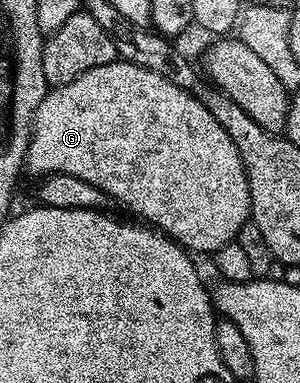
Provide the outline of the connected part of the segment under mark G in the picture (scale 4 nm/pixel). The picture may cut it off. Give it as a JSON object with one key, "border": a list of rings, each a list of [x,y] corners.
{"border":[[[123,60],[95,66],[82,72],[82,76],[70,80],[70,84],[49,89],[48,95],[42,100],[42,104],[38,104],[36,115],[32,118],[32,135],[28,141],[26,166],[27,169],[32,169],[36,176],[69,174],[91,180],[99,190],[108,194],[109,199],[116,201],[117,198],[118,201],[125,202],[137,214],[133,214],[137,219],[143,220],[161,234],[167,234],[185,250],[195,252],[197,255],[198,253],[211,255],[227,242],[234,242],[237,232],[250,221],[252,205],[246,172],[238,156],[238,148],[234,148],[234,140],[226,136],[224,123],[214,120],[214,116],[210,116],[210,112],[197,98],[193,98],[188,91],[178,88],[178,84],[170,84],[166,76],[158,76],[158,72],[150,72],[150,68],[142,68],[138,64],[130,64]]]}

